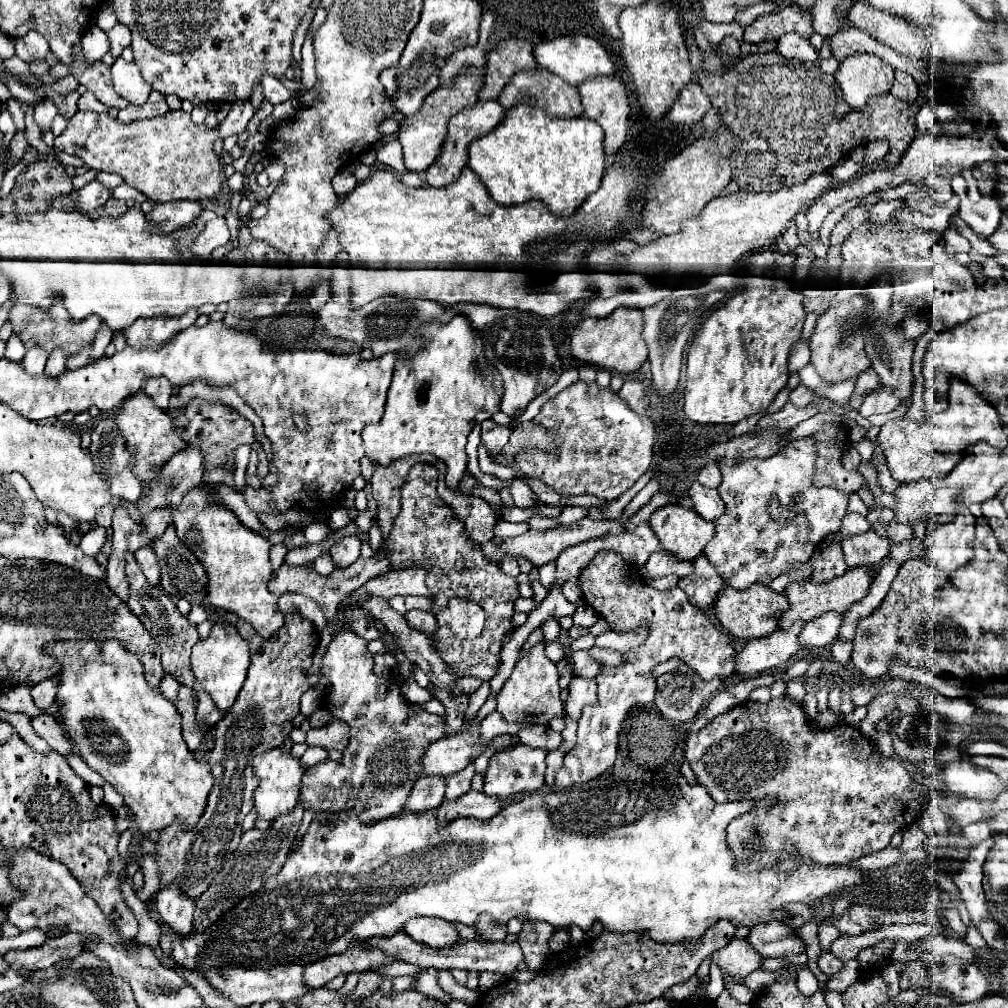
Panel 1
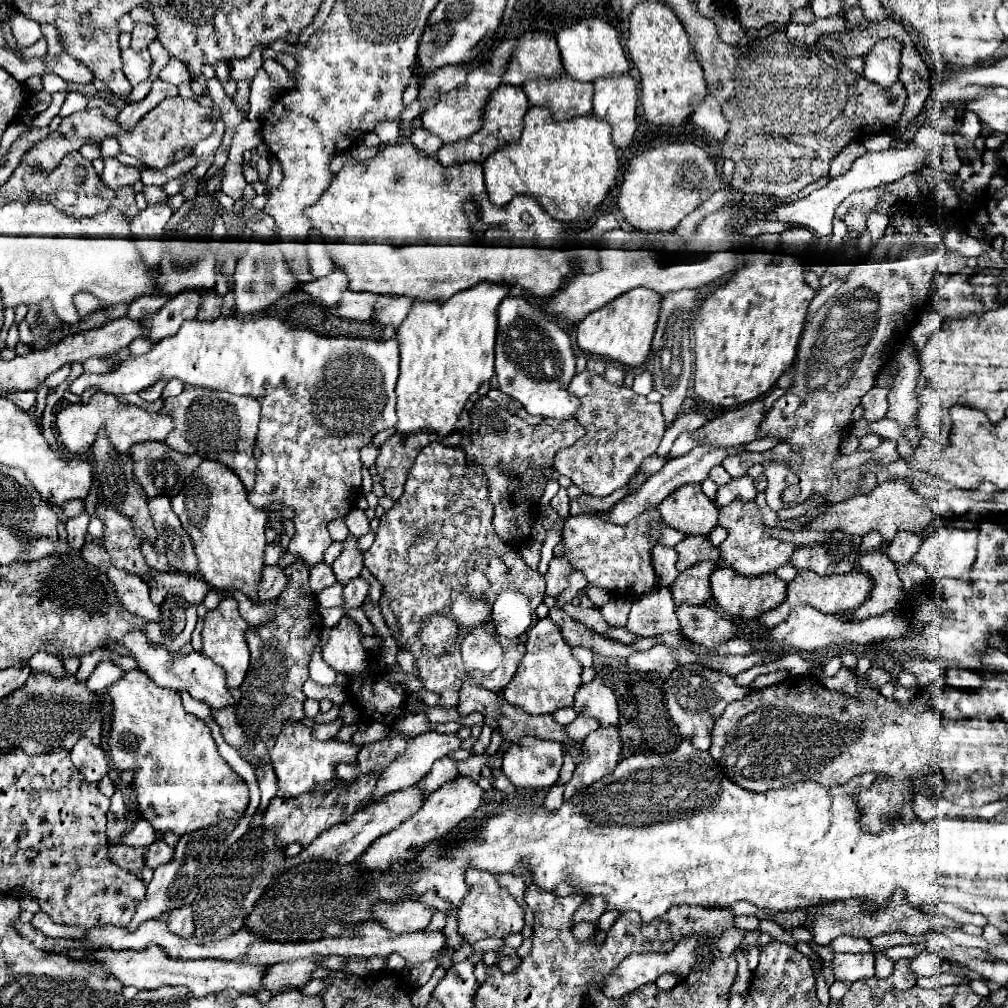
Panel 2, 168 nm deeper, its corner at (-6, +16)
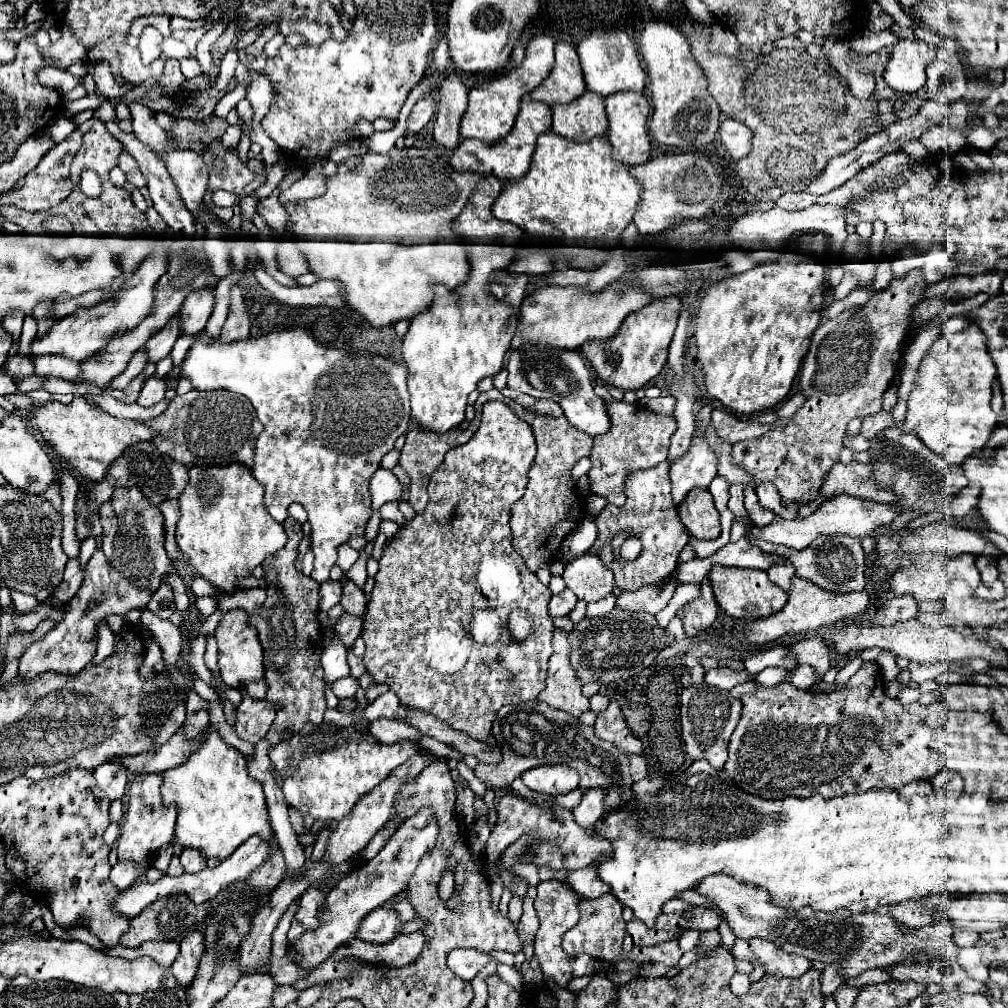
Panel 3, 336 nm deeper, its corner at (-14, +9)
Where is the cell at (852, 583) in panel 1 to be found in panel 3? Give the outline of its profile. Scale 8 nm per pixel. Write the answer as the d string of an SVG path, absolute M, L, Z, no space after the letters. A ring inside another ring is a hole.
M793 577L791 579L791 589L789 589L789 601L787 605L767 617L767 619L757 619L757 621L751 621L745 629L745 641L749 645L765 645L765 643L771 643L787 633L793 633L793 635L801 635L801 633L809 633L809 631L815 631L819 627L827 627L827 625L833 625L841 619L847 619L847 617L853 617L853 615L859 615L859 613L865 613L869 605L869 593L867 591L859 591L859 593L833 593L833 591L825 591L821 587L815 587L815 583L809 583L801 577Z

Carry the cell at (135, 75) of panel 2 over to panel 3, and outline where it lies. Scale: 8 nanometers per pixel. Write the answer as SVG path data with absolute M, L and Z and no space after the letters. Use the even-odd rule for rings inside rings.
M121 45L119 47L119 57L121 57L121 73L123 79L131 85L141 85L147 79L157 79L163 73L163 59L157 59L151 65L143 65L139 51L129 47L129 45Z

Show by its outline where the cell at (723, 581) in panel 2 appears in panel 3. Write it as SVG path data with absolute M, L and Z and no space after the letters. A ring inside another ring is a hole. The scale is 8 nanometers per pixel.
M715 565L709 573L709 581L715 593L715 599L719 603L719 607L737 619L747 619L747 621L755 621L755 619L765 619L777 611L781 611L787 603L787 593L775 585L765 571L759 569L735 569L735 567L723 567L723 565Z

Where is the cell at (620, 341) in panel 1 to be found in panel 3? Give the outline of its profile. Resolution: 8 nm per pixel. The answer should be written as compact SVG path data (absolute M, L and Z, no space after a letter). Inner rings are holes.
M665 297L653 301L647 307L627 315L619 331L611 339L605 339L605 343L585 343L581 347L583 355L589 359L601 381L605 385L613 385L625 391L635 391L647 385L653 377L657 377L663 363L667 361L667 347L673 339L679 307L679 297Z

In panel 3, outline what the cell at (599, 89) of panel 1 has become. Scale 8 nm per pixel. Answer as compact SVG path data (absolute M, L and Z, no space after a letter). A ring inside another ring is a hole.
M619 91L605 97L605 111L607 111L607 139L613 145L613 157L625 165L639 165L649 159L651 145L647 137L647 117L651 111L649 101L643 97L643 93L635 91Z

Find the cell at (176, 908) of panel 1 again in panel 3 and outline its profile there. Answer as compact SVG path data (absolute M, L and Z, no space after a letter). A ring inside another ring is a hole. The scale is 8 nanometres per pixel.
M195 929L191 931L189 935L185 935L179 943L181 951L177 955L177 959L173 961L173 975L177 977L179 983L183 985L191 985L195 973L197 973L197 965L199 965L199 959L203 955L203 933L201 929Z

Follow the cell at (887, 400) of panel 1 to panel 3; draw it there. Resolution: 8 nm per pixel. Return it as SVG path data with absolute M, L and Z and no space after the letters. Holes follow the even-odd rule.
M879 411L875 415L869 415L863 419L863 425L861 425L861 435L867 437L867 439L873 439L879 431L891 427L895 423L891 411Z

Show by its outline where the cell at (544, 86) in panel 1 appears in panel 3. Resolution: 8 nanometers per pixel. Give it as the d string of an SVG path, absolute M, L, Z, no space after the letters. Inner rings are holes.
M585 91L581 97L567 105L551 105L553 131L561 137L589 141L595 135L605 135L607 115L603 97Z

